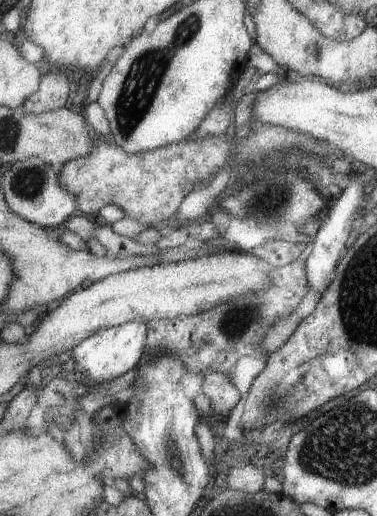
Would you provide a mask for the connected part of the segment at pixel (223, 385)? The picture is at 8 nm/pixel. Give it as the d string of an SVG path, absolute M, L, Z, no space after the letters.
M220 370L209 372L204 375L200 389L210 400L213 419L225 422L230 410L240 398L239 391L231 384L230 379Z

